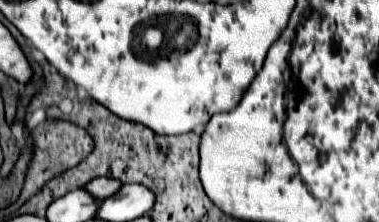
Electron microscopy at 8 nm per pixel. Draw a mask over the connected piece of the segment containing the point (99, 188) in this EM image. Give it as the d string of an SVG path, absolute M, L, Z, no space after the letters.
M95 178L91 184L85 186L85 190L91 190L93 196L99 196L99 200L105 200L109 196L113 196L123 184L115 178Z

